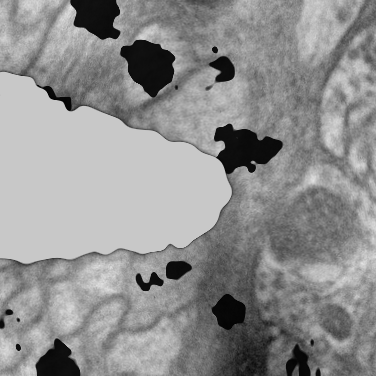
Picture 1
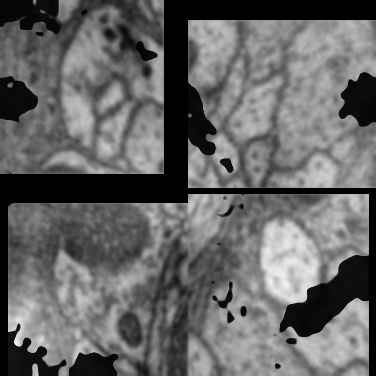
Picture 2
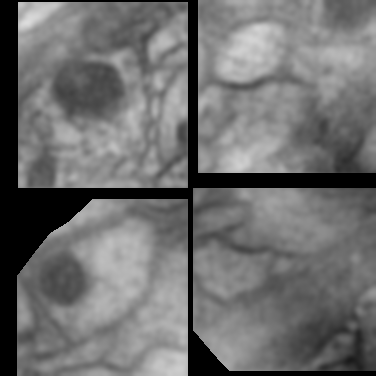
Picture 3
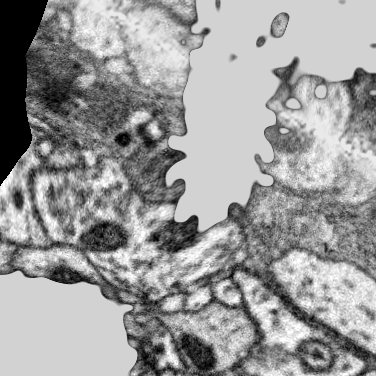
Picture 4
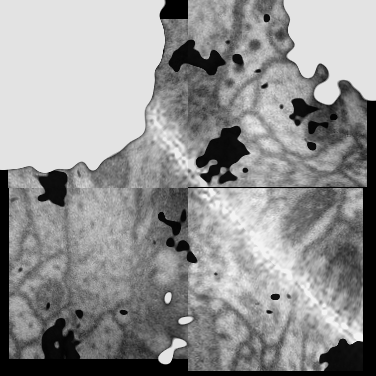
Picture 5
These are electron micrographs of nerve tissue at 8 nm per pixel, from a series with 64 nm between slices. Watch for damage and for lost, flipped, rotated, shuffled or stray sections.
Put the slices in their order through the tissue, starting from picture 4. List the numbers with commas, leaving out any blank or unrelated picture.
4, 5, 3, 1, 2

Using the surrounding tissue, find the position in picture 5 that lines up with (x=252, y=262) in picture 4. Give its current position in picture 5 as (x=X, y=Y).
(x=209, y=98)

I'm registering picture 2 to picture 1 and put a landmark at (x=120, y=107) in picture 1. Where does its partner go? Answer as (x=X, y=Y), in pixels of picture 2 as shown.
(x=261, y=311)

